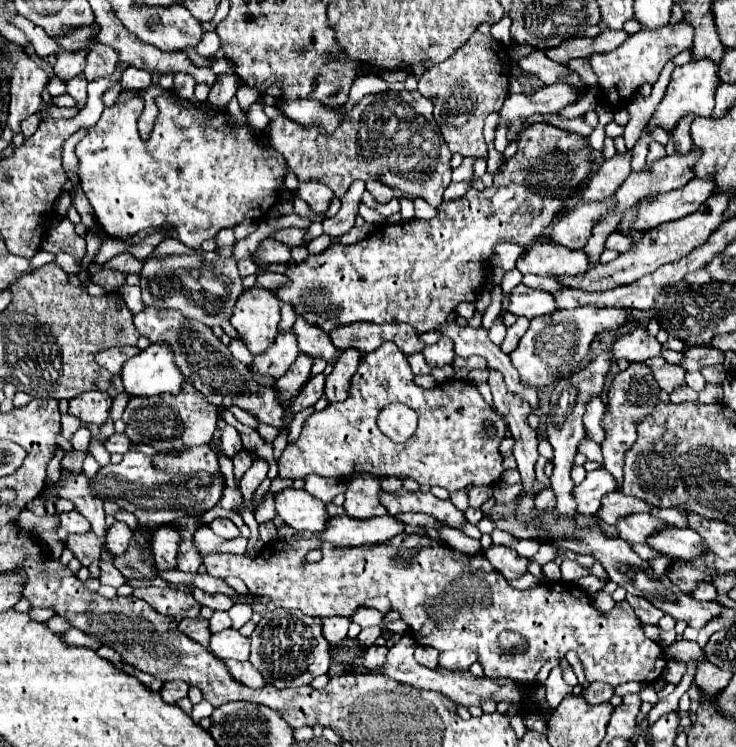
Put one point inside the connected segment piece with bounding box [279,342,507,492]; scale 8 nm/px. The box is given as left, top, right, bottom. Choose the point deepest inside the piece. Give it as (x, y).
(451, 448)

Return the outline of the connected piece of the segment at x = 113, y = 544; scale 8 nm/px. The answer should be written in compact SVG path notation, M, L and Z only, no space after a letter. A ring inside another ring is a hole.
M115 522L109 530L107 530L107 536L105 536L105 548L109 554L113 556L119 556L127 550L129 546L129 538L131 538L131 528L123 522Z

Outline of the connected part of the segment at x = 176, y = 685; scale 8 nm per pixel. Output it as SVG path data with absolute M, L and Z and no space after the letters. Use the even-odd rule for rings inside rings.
M167 680L165 684L163 684L163 688L161 688L161 698L165 700L165 702L169 702L169 704L175 704L177 700L181 700L181 698L185 698L187 696L187 690L189 690L189 686L187 686L187 682L181 682L181 680Z

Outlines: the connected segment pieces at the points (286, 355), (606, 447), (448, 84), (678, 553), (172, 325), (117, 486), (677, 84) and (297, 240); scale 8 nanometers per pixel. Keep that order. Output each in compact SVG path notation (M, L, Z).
M293 330L287 334L279 334L265 354L255 356L251 372L257 376L269 376L277 380L289 370L289 366L295 362L297 356L299 350L297 350L297 338L293 338Z
M639 362L631 364L625 372L617 374L613 384L611 384L607 414L603 416L603 426L605 426L605 432L607 432L607 438L601 444L601 448L603 448L603 458L605 458L603 466L613 474L613 478L619 484L623 482L623 456L633 446L633 442L637 440L635 422L641 416L647 416L647 414L653 412L653 406L659 402L657 392L659 392L657 382L653 382L653 376L649 374L649 370L645 372Z
M481 32L473 34L473 38L445 62L423 72L419 78L419 92L433 102L433 116L463 116L463 126L441 128L441 134L451 152L473 158L487 158L483 124L489 114L501 110L505 98L509 96L509 76L511 58L507 54L507 48L501 42L495 46L495 38Z
M665 524L665 528L645 540L649 548L659 554L675 558L695 558L701 554L701 536L689 528L677 528L675 524Z
M145 308L133 316L133 324L141 336L147 336L151 344L165 342L173 350L175 366L181 370L185 382L191 382L195 390L199 390L211 404L215 406L239 406L259 422L269 424L277 430L285 430L285 408L275 400L275 392L271 386L259 384L253 380L249 366L241 364L233 358L227 346L211 332L209 326L185 318L179 310L159 310Z
M129 450L119 464L103 466L97 476L91 480L91 490L101 500L113 500L127 512L135 514L139 522L173 522L181 516L201 516L219 504L225 478L217 478L217 474L193 472L193 474L167 474L157 470L153 464L153 456L145 456L141 452Z
M689 62L685 66L679 66L673 70L667 92L661 100L661 104L657 106L657 110L653 112L651 120L647 122L647 130L653 128L663 128L663 130L675 130L679 120L683 116L687 116L689 112L697 114L697 116L711 116L713 114L713 94L719 86L719 78L717 78L717 64L711 62Z
M285 228L285 230L279 230L279 232L275 234L275 238L281 240L283 244L295 248L295 246L299 246L299 244L303 242L303 232L301 232L299 228Z

